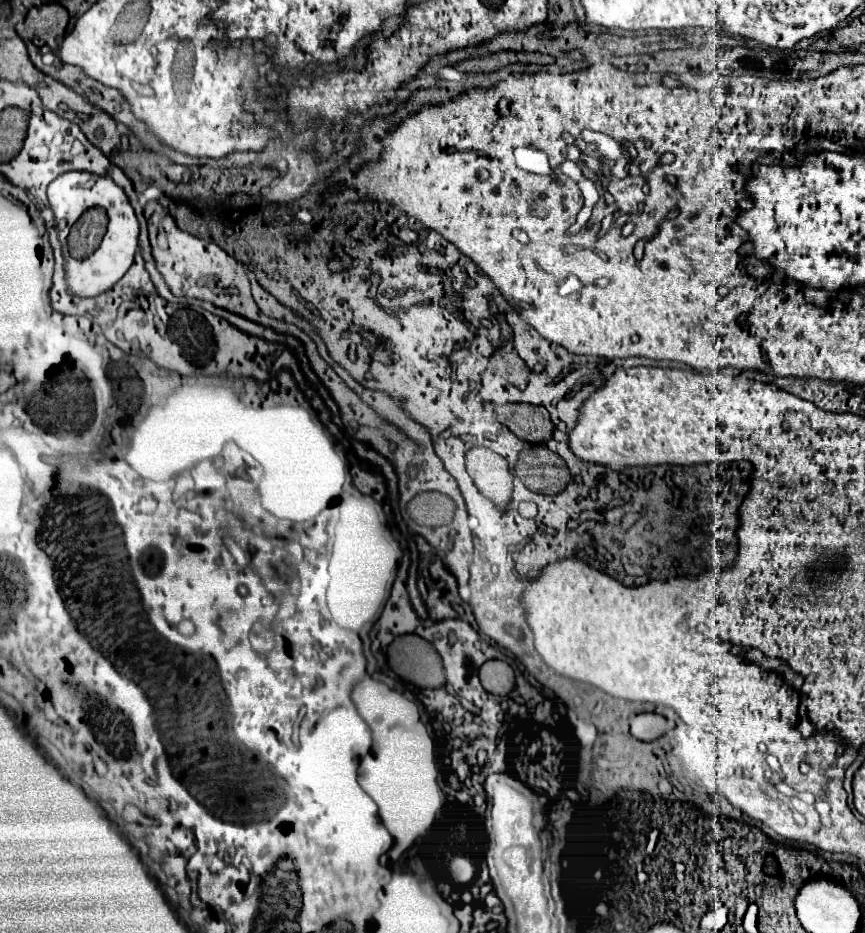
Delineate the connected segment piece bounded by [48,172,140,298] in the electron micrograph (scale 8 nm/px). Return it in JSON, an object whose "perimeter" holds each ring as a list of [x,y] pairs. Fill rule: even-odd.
{"perimeter":[[[66,172],[48,184],[48,204],[54,212],[58,240],[62,246],[66,244],[68,228],[72,228],[72,224],[86,212],[86,208],[100,204],[108,212],[108,232],[104,234],[100,248],[84,260],[70,258],[64,266],[68,290],[74,296],[80,296],[80,298],[100,296],[100,292],[106,292],[108,288],[112,288],[126,274],[126,270],[132,266],[134,254],[138,250],[138,230],[140,230],[138,218],[126,198],[124,190],[120,186],[116,186],[108,176],[100,178],[90,172]]]}

